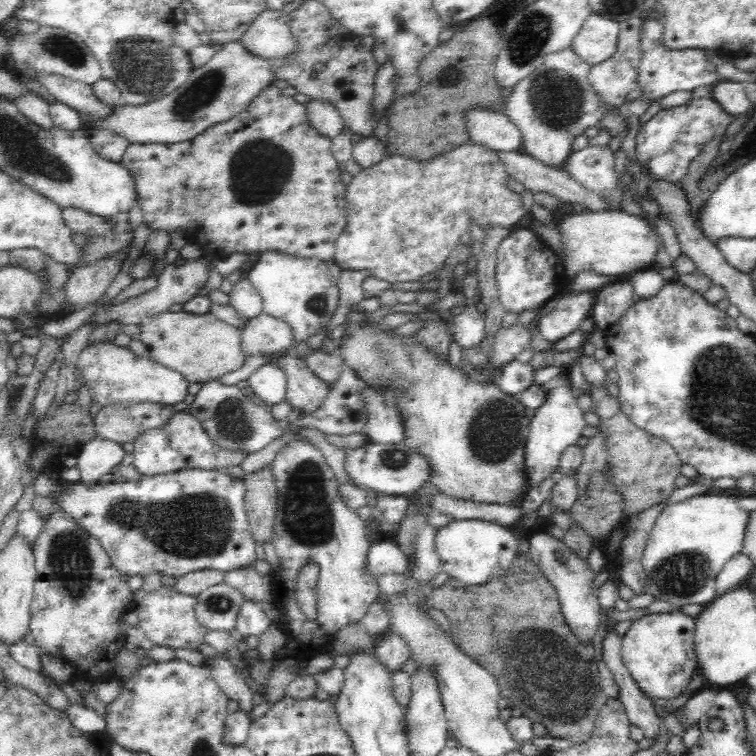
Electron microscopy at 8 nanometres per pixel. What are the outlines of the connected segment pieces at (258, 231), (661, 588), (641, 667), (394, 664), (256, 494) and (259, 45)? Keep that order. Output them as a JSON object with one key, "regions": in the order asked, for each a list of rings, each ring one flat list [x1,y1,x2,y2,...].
{"regions":[[[270,84,260,94,250,102,250,105,237,116,227,122,213,125,204,133,198,134,192,140,184,142,174,142,172,144,132,144,126,147,124,156,121,160,132,176,134,176,137,202,141,210,142,220,150,230,165,230,166,232,184,231,186,234,197,234,199,236,202,256,212,258,212,260,222,260,234,252,253,253,253,252,280,252,288,256,298,258,314,257,322,260,330,260,335,253,335,242,341,235,346,226,347,218,345,211,345,192,346,186,340,178,343,168,334,160,331,149,331,139,317,134,308,121,307,106,293,99,292,96,285,96,283,90]],[[704,494,691,496,660,511,642,558,648,580,648,594,656,597,656,600,673,603,680,607,684,604,706,605,716,598,716,576,724,569,726,562,741,552,749,524,749,512,740,508,738,500,739,498,734,495]],[[681,611,651,614,631,624,622,637,621,660,648,698,670,700,683,695,697,668,695,618]],[[388,630,382,638,378,640,378,644,374,647,379,660,396,672,404,666,404,663,410,657,410,643,406,643,406,639,402,635]],[[269,466,258,473,245,474,247,521,256,545,270,543,274,537,277,490]],[[264,10,240,40,251,54,262,59,286,59,298,47,287,17,280,10]]]}

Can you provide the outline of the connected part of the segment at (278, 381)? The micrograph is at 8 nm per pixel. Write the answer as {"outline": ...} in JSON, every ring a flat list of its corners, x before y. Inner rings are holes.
{"outline":[[274,362,256,368,246,381,256,396,273,406,284,401,287,391,286,371]]}

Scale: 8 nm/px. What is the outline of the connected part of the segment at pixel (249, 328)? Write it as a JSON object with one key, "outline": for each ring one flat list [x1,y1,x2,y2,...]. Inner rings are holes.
{"outline":[[264,313,248,319,240,335,243,355,269,356,293,344,292,331,282,320,268,317]]}

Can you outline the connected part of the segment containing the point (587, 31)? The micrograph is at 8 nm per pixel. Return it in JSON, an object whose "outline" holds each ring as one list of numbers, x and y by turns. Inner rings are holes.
{"outline":[[592,12,573,40,573,52,586,64,600,64,616,52,618,33,619,23]]}

